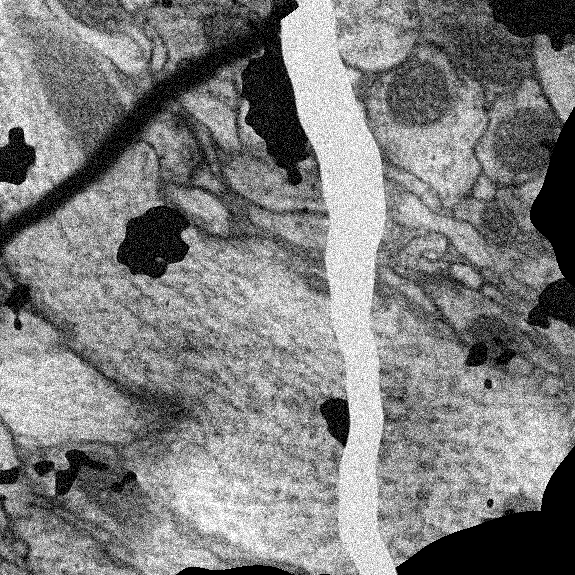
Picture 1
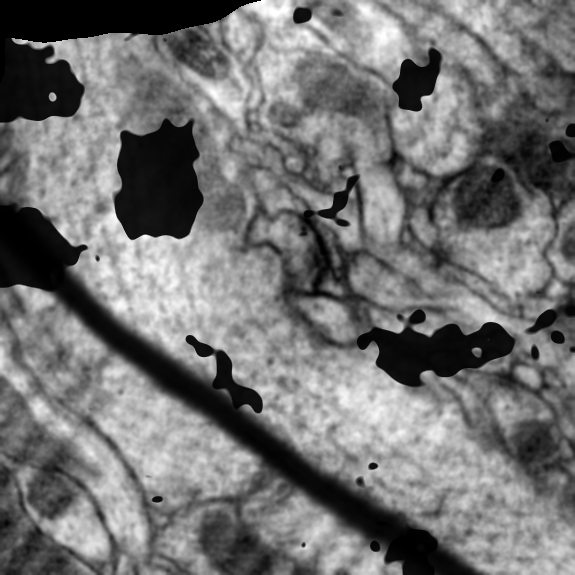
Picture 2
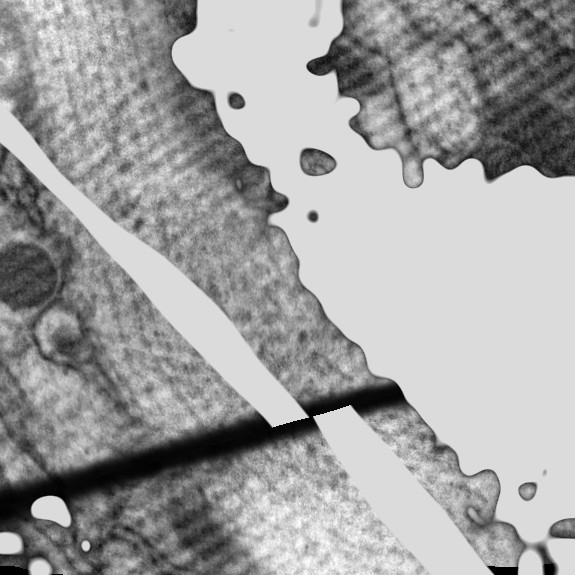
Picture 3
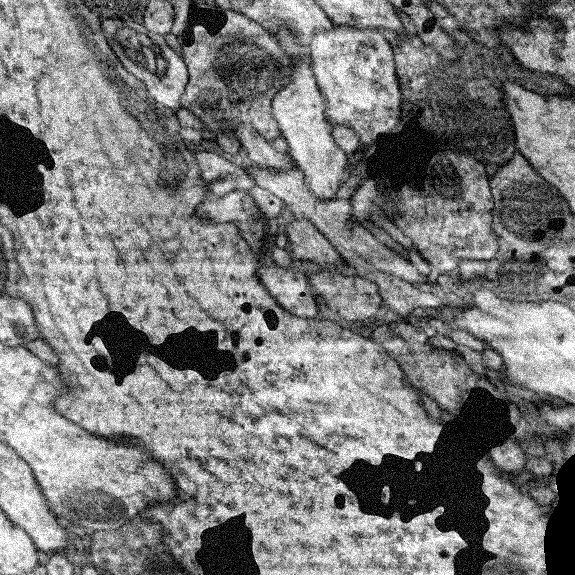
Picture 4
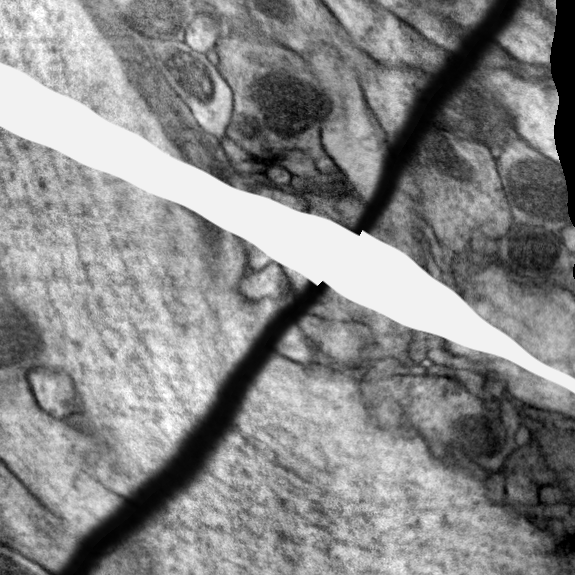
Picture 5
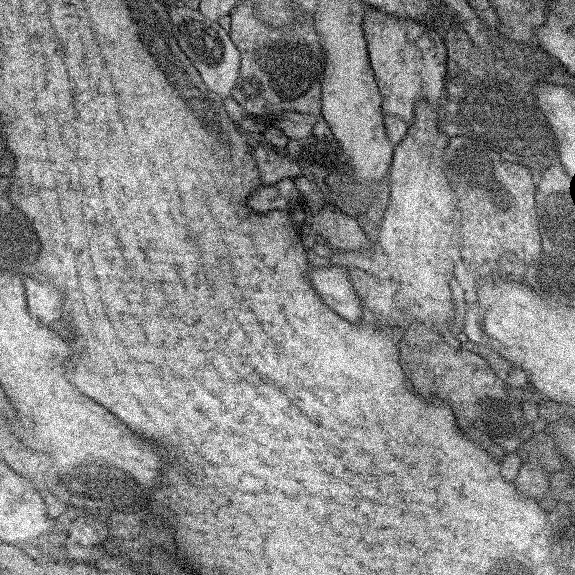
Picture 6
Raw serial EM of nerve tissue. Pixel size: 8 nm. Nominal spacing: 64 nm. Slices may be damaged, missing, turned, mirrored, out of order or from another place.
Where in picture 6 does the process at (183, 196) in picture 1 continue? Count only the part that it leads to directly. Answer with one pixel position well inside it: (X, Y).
(334, 285)

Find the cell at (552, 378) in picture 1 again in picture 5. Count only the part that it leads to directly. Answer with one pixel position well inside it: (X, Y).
(547, 495)

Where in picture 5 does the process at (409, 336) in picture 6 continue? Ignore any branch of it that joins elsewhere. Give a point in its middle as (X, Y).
(389, 366)

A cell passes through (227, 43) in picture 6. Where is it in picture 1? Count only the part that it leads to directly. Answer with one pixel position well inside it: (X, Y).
(75, 2)

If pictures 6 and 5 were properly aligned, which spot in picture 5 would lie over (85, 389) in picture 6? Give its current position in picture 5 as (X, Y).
(111, 486)

